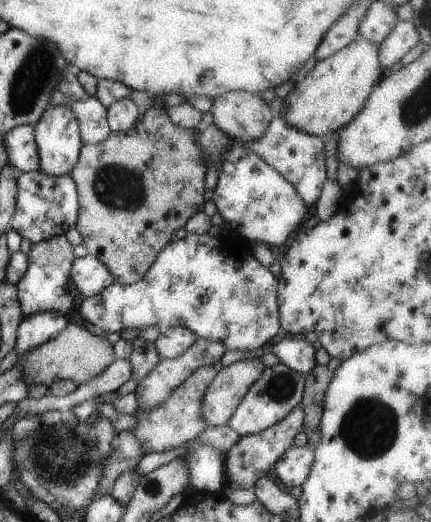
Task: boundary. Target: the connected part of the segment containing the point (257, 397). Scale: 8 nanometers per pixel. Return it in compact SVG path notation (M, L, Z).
M281 362L277 365L271 365L271 367L265 366L263 373L259 375L259 379L251 385L247 395L243 397L243 401L227 421L227 425L235 433L242 436L259 433L273 427L275 423L285 419L295 407L300 405L304 396L305 383L306 374L293 371Z

